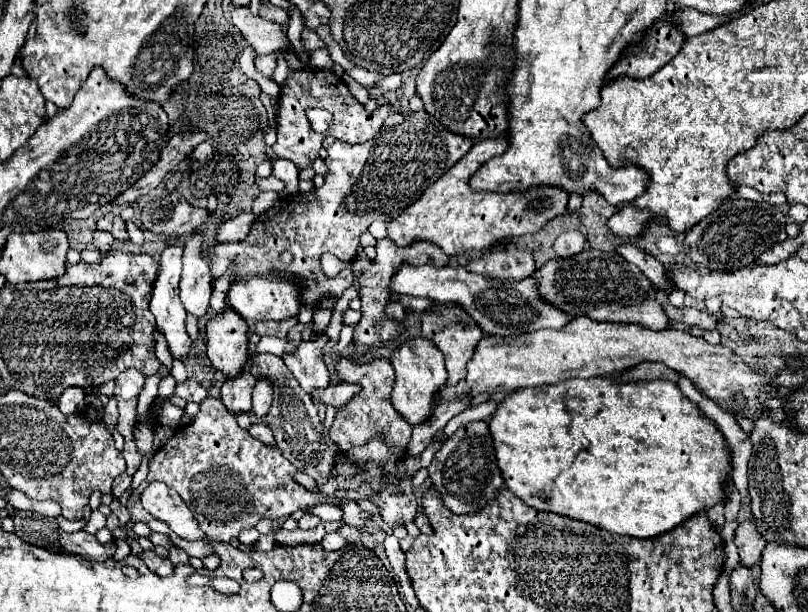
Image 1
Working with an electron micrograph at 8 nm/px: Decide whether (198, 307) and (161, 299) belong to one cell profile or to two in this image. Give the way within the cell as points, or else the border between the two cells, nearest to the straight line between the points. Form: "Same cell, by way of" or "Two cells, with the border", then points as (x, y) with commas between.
Two cells, with the border (183, 247), (183, 268), (181, 271), (181, 278), (179, 281), (179, 297), (182, 301), (182, 304), (184, 305), (184, 308), (186, 309), (187, 314)

